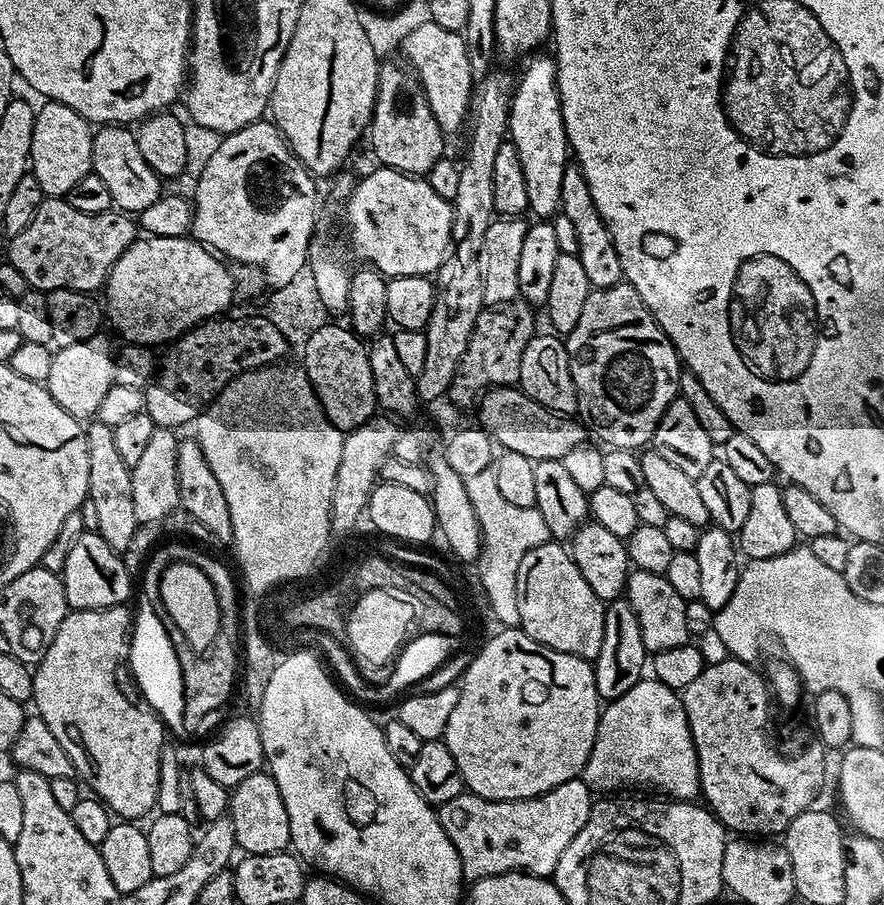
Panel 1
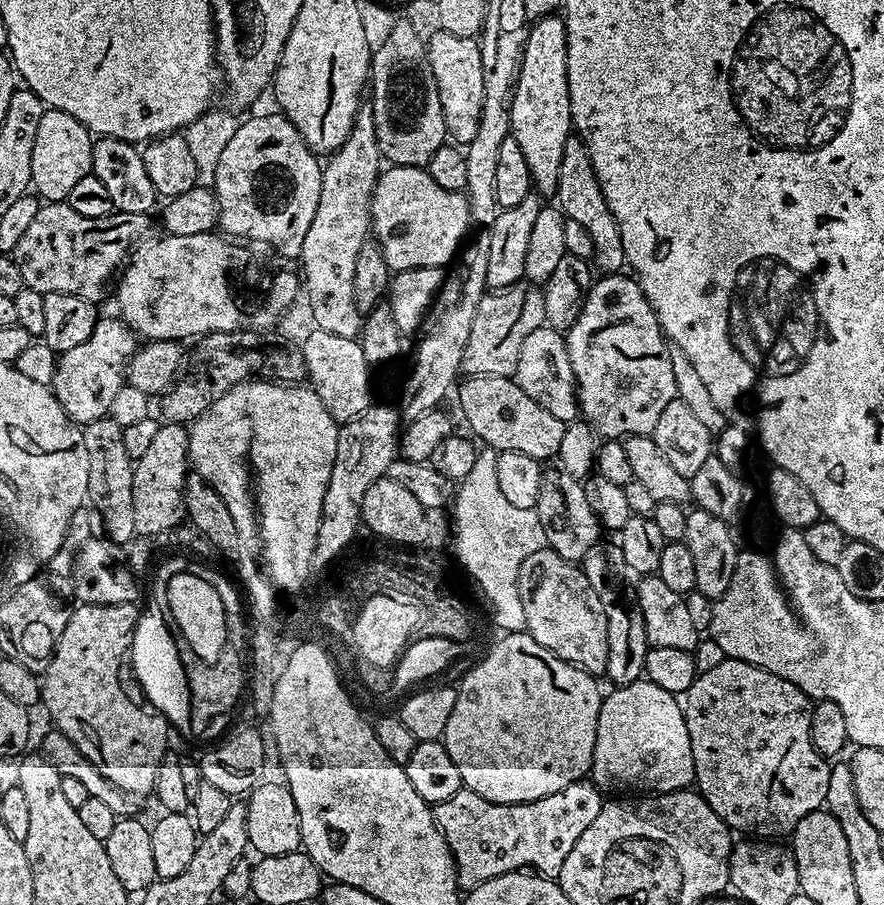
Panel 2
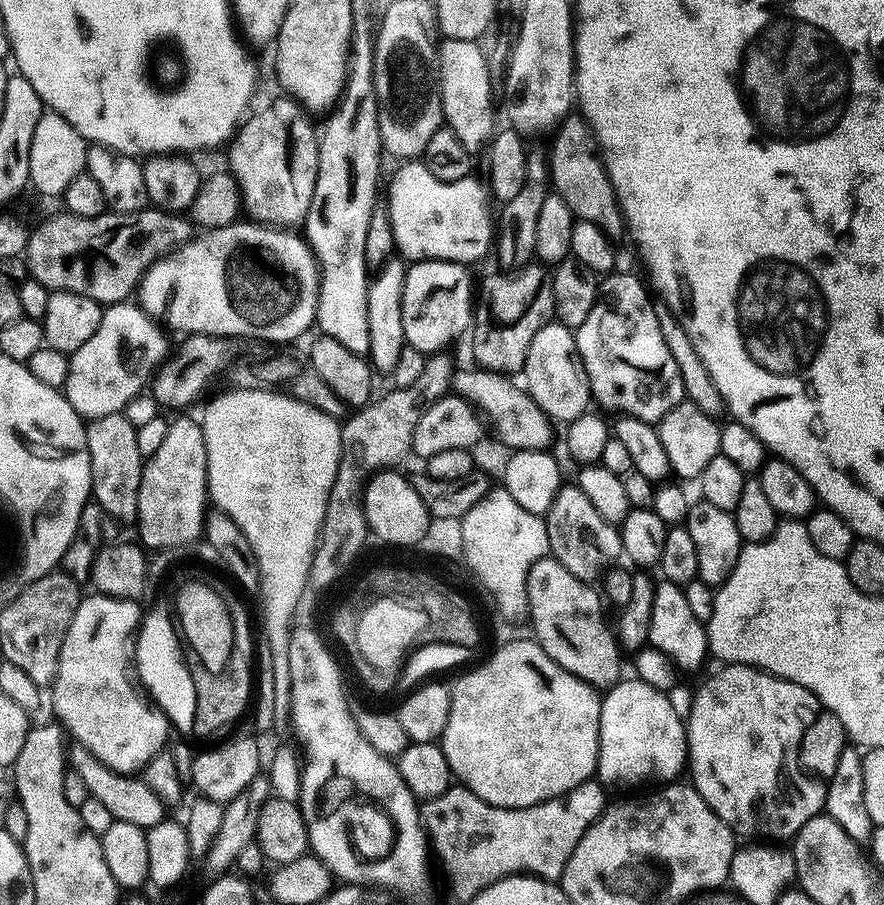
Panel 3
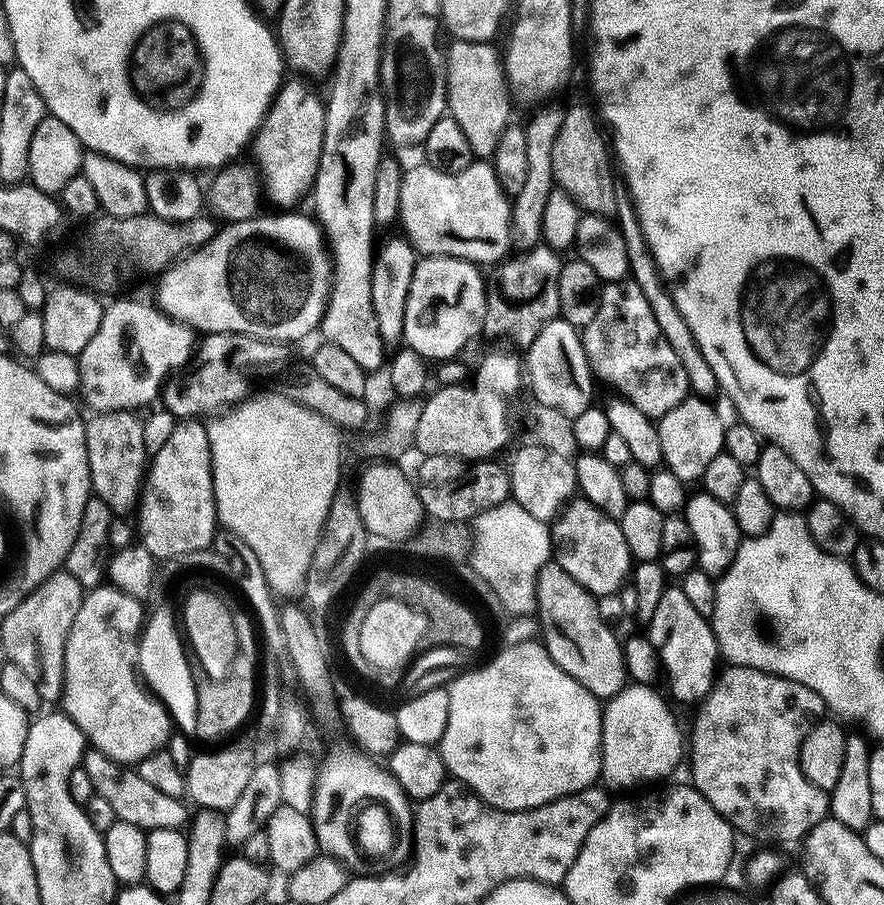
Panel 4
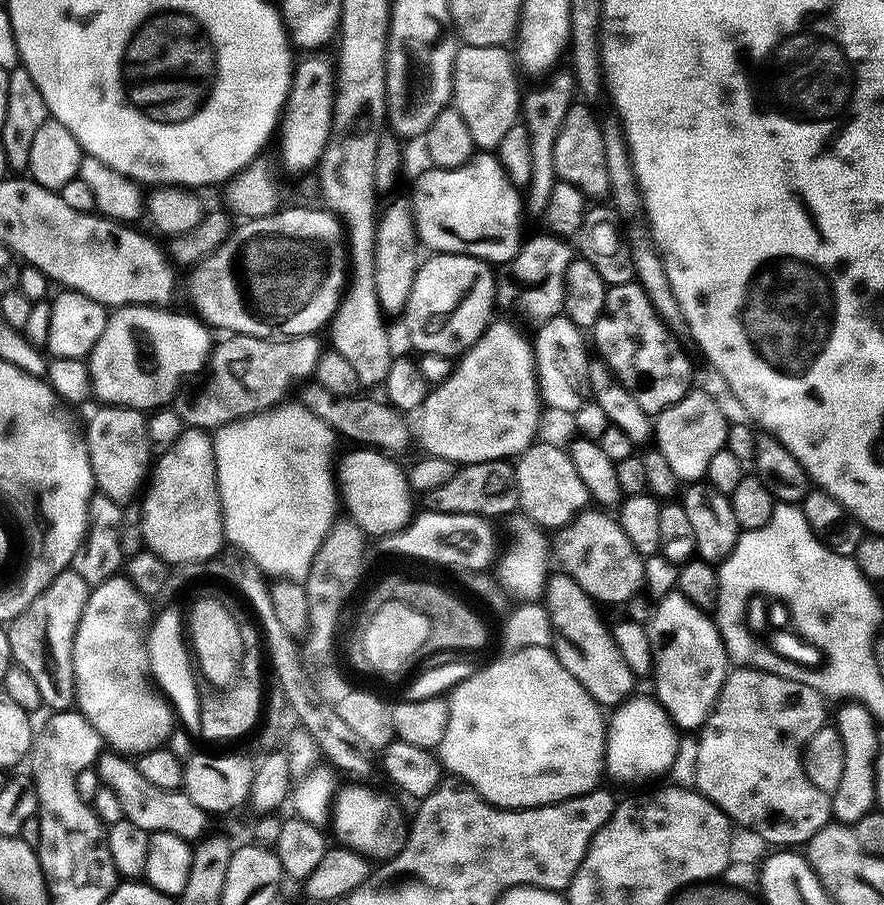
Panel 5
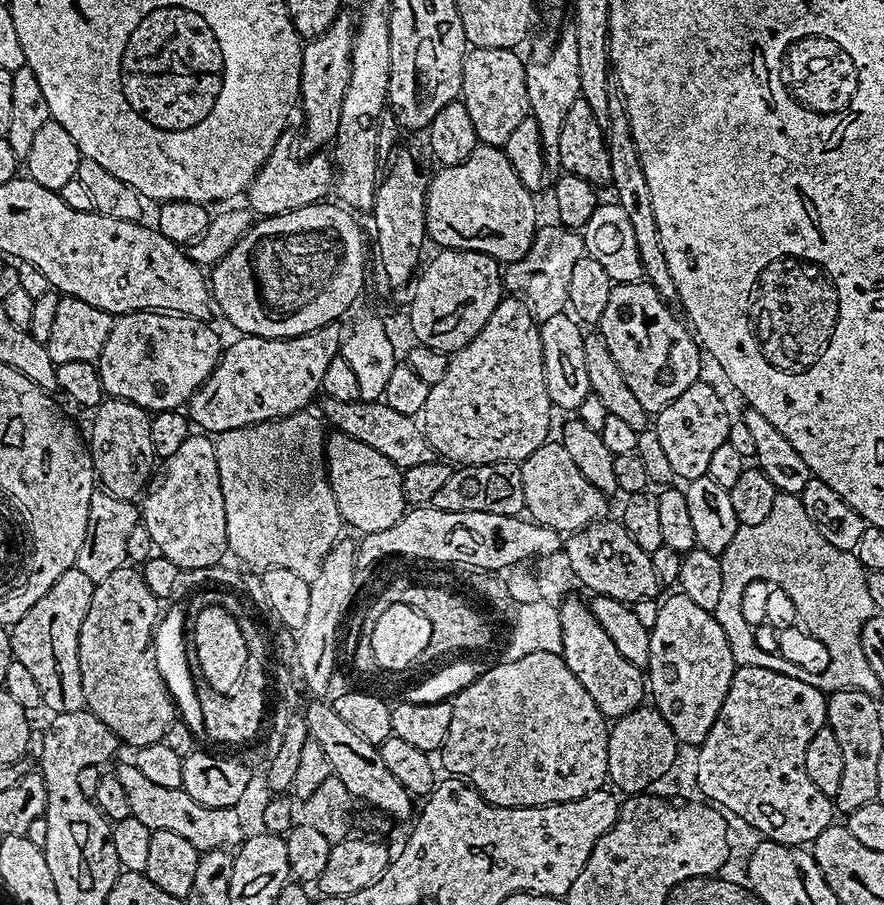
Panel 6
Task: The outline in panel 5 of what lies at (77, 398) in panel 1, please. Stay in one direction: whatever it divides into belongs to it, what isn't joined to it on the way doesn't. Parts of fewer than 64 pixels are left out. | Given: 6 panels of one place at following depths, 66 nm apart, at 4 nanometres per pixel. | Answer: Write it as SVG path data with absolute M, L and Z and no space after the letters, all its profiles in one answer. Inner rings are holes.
M125 304L115 309L106 322L106 330L102 330L102 338L94 342L94 350L86 358L88 374L92 383L92 396L100 399L101 405L117 404L123 408L139 408L155 410L167 405L168 400L180 388L180 383L187 376L203 369L208 363L209 355L214 347L213 333L209 325L195 315L179 316L176 312L164 312L163 307L146 304Z

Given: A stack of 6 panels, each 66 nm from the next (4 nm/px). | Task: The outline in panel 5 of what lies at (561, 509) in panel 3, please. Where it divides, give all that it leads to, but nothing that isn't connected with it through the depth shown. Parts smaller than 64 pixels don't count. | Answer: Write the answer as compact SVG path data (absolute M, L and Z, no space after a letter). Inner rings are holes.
M604 510L592 511L577 512L568 524L555 533L554 560L560 563L559 567L563 572L570 578L574 578L574 582L578 582L578 586L582 586L582 590L586 590L586 594L591 596L593 600L601 605L618 604L618 606L624 606L629 599L635 597L643 589L644 561L640 553L635 552L630 546L630 538L626 538L619 519L615 515Z

